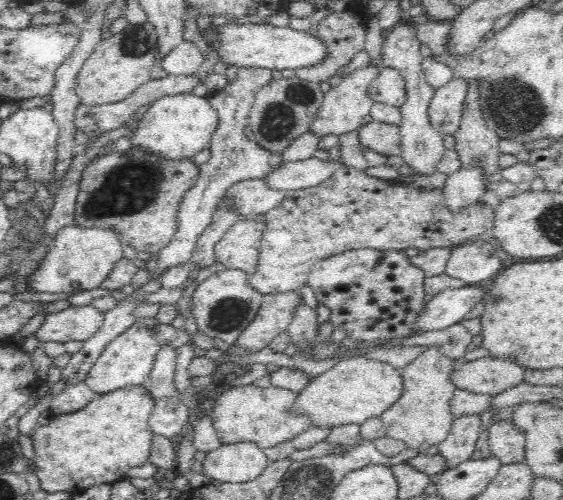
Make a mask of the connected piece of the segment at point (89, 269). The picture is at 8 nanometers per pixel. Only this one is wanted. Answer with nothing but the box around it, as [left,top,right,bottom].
[29,226,124,293]

